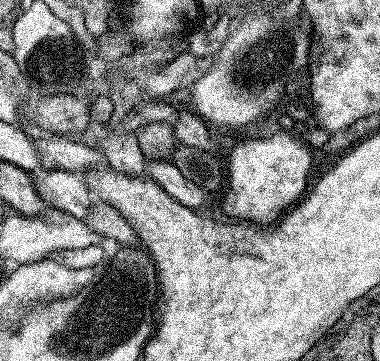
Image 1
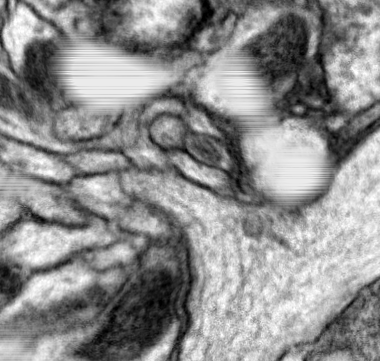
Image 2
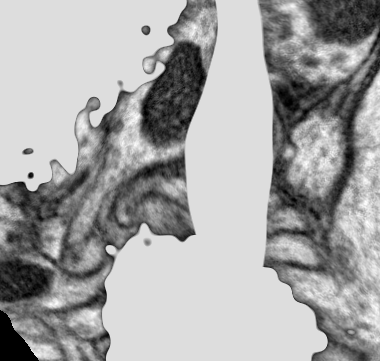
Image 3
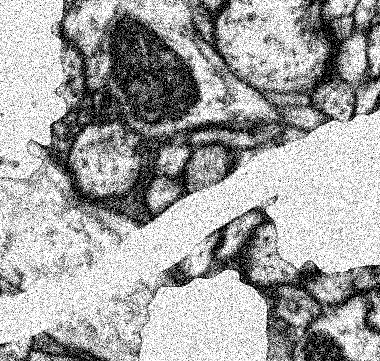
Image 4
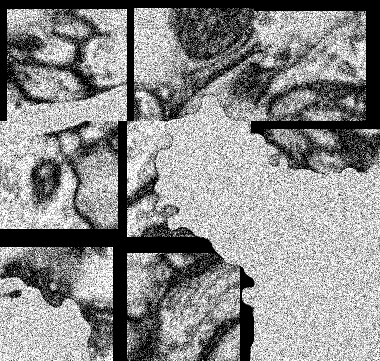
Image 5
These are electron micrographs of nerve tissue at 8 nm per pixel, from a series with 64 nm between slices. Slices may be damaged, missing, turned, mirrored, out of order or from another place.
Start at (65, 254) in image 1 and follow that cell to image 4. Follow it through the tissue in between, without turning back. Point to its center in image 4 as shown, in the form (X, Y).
(298, 308)

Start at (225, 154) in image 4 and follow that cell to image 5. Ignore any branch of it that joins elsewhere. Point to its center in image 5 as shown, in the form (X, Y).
(294, 144)

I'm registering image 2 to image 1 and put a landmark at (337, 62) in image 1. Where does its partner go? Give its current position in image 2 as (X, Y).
(349, 49)

